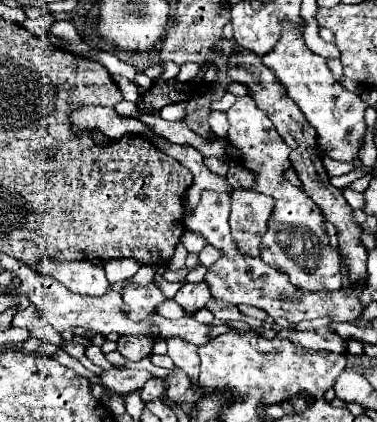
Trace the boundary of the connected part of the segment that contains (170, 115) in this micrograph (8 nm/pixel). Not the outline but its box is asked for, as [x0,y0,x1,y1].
[159,103,185,121]

